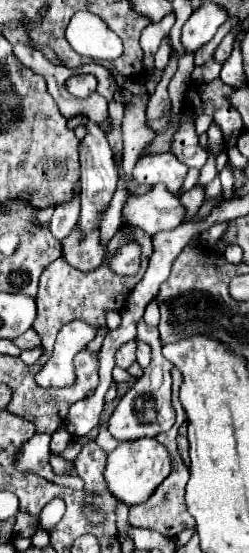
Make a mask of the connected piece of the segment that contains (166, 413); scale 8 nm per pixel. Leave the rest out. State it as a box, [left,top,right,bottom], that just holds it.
[108,321,176,441]

